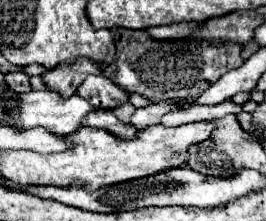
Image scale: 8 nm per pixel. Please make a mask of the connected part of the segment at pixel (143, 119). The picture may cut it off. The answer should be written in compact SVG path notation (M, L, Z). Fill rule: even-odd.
M152 103L150 107L144 109L136 109L136 113L132 115L132 125L136 129L144 129L148 125L156 125L160 123L160 117L168 111L176 111L176 105L156 105Z

